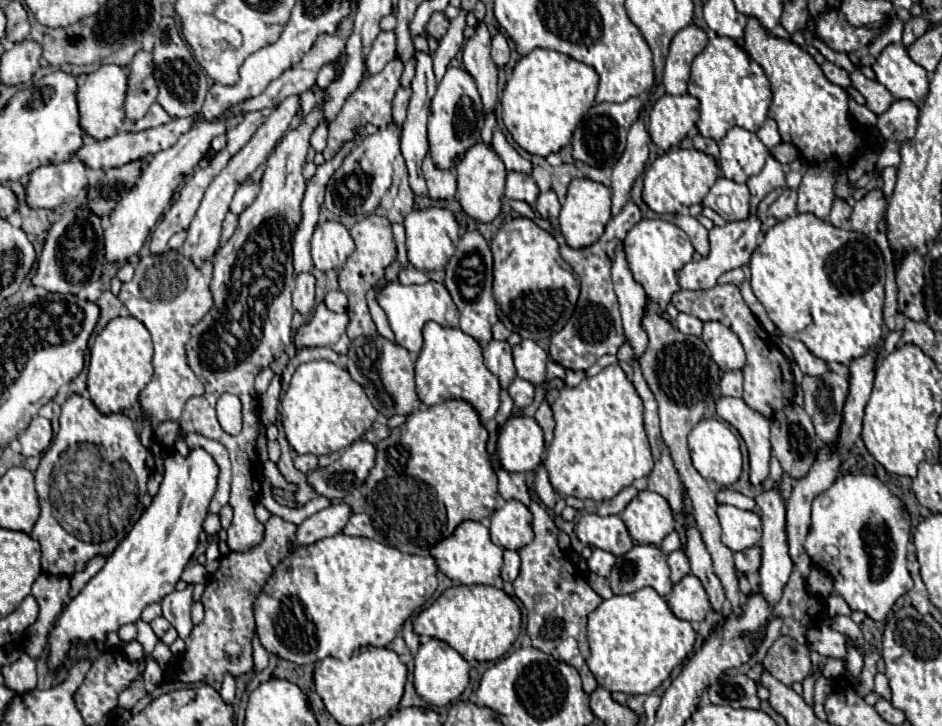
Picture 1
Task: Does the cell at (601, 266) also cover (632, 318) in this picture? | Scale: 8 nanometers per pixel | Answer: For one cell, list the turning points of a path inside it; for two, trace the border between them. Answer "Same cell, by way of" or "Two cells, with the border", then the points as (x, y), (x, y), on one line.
Two cells, with the border (624, 242), (620, 242), (615, 249), (611, 277), (615, 293), (618, 297), (626, 340)

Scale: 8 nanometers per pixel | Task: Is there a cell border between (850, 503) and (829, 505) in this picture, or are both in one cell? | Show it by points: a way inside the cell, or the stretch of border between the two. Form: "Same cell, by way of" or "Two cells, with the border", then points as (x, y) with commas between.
Same cell, by way of (839, 507)

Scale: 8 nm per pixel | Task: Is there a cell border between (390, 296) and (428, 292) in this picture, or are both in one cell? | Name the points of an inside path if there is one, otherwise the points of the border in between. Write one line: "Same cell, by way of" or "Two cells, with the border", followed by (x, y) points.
Same cell, by way of (415, 303)

